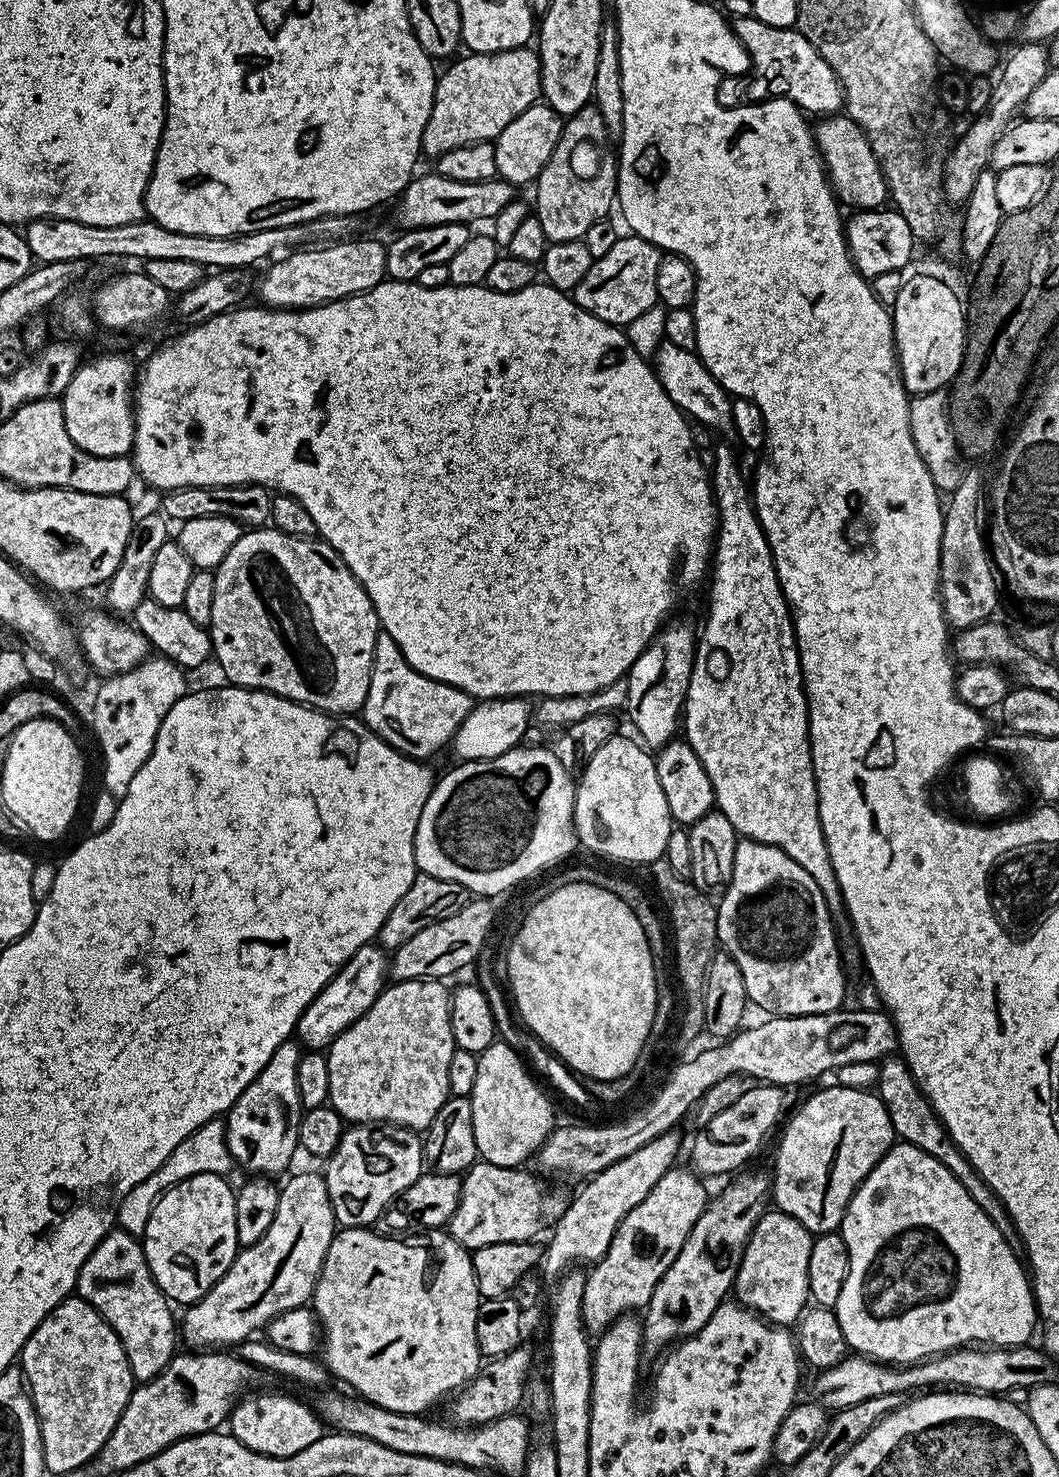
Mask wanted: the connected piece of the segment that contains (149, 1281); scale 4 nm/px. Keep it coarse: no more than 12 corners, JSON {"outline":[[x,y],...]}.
{"outline":[[108,1232],[76,1280],[118,1334],[133,1381],[178,1352],[143,1243]]}

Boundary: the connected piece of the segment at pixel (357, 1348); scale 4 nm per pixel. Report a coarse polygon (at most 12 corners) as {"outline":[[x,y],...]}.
{"outline":[[341,1227],[329,1373],[418,1416],[482,1367],[472,1252]]}

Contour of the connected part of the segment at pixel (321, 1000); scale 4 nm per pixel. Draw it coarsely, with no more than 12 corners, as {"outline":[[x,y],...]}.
{"outline":[[364,945],[304,1008],[295,1039],[324,1050],[386,987],[385,949]]}

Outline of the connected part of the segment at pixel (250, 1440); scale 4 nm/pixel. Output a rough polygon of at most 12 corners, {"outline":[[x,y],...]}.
{"outline":[[284,1392],[245,1395],[230,1432],[263,1456],[318,1442],[320,1417]]}

